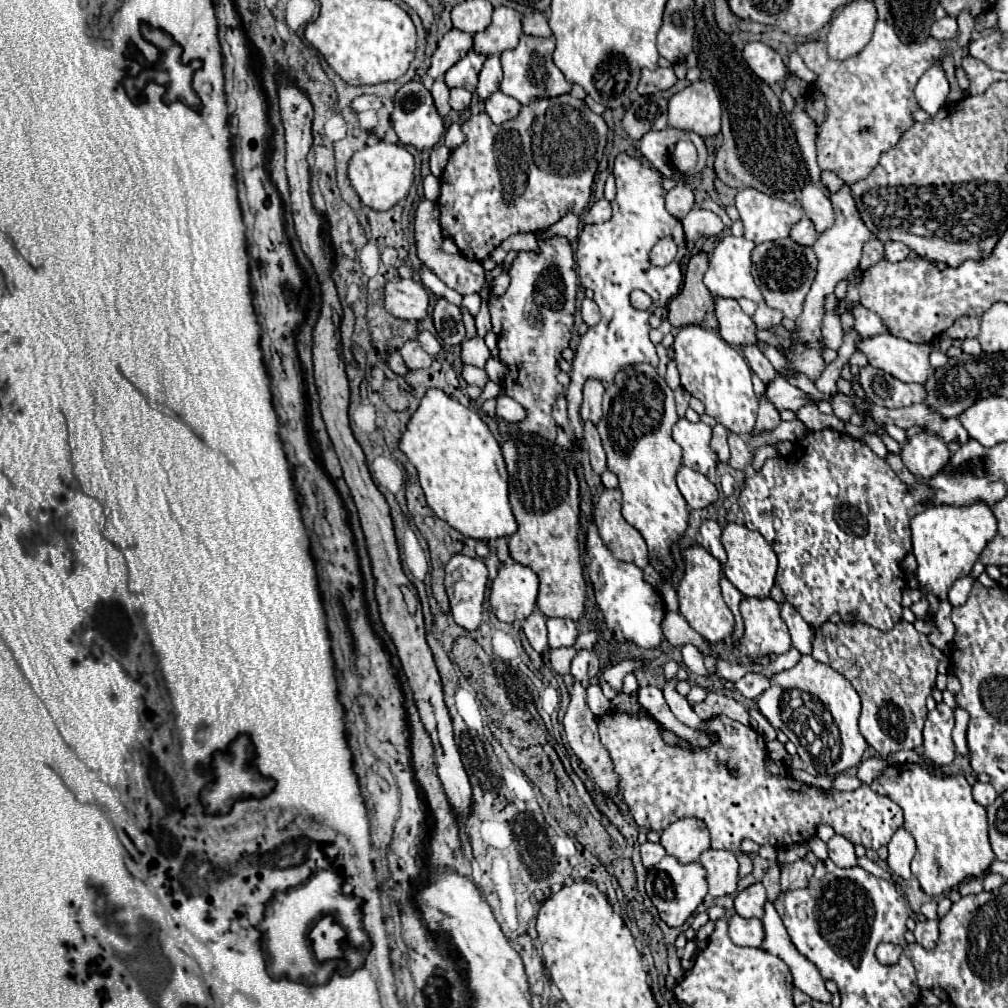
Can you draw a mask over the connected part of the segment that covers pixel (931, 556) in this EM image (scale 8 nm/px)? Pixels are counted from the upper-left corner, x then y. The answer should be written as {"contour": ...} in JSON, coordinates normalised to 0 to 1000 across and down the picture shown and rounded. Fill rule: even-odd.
{"contour":[[[967,497],[953,503],[924,501],[904,515],[904,531],[906,551],[912,559],[910,574],[914,578],[914,586],[926,588],[932,594],[939,594],[939,586],[943,584],[943,580],[963,568],[975,545],[989,531],[989,517],[977,497]]]}

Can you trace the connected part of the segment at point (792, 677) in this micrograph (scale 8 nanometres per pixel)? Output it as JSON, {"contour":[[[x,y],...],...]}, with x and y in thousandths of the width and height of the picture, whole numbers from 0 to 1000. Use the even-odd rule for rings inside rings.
{"contour":[[[797,650],[787,664],[767,670],[765,682],[753,691],[751,699],[769,723],[783,729],[795,755],[809,759],[824,771],[854,757],[860,743],[860,735],[850,723],[854,697],[842,676],[822,664],[822,660],[814,660],[805,650]],[[826,721],[830,721],[830,727]]]}

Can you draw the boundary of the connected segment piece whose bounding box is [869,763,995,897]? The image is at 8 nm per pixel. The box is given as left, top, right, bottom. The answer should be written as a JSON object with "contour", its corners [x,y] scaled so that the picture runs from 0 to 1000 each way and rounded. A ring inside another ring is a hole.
{"contour":[[[896,757],[882,759],[862,781],[898,805],[898,822],[910,834],[904,864],[920,888],[938,888],[955,872],[973,870],[985,856],[987,850],[979,830],[979,805],[965,795],[963,779],[955,769],[926,769],[920,761]]]}

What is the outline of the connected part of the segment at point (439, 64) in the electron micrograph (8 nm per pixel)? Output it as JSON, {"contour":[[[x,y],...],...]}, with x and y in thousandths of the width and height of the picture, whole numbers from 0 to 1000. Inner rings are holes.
{"contour":[[[455,29],[443,31],[428,57],[426,74],[430,78],[439,76],[445,66],[449,66],[455,59],[459,59],[465,53],[467,47],[469,47],[469,37],[465,33],[459,33]]]}

